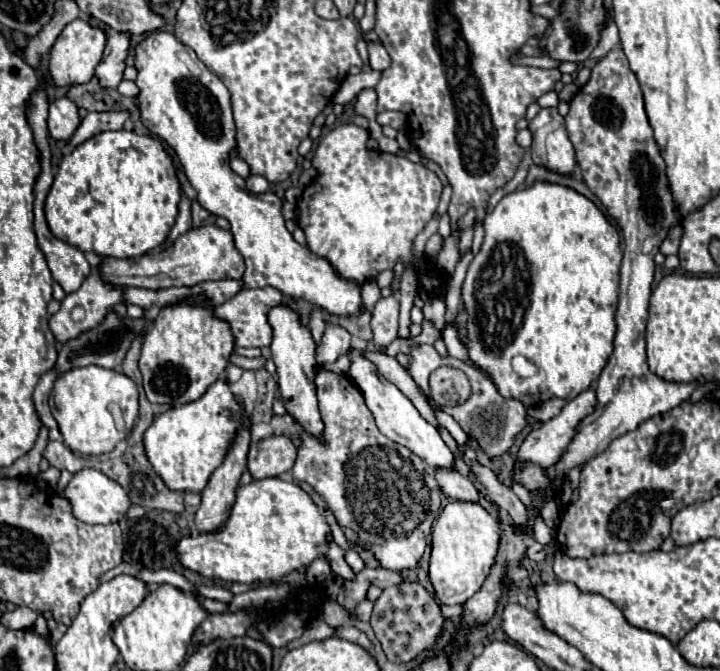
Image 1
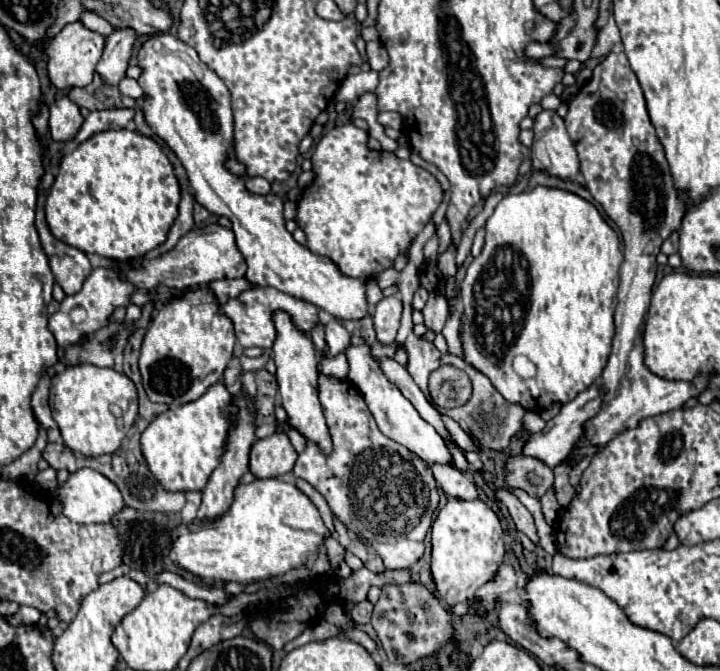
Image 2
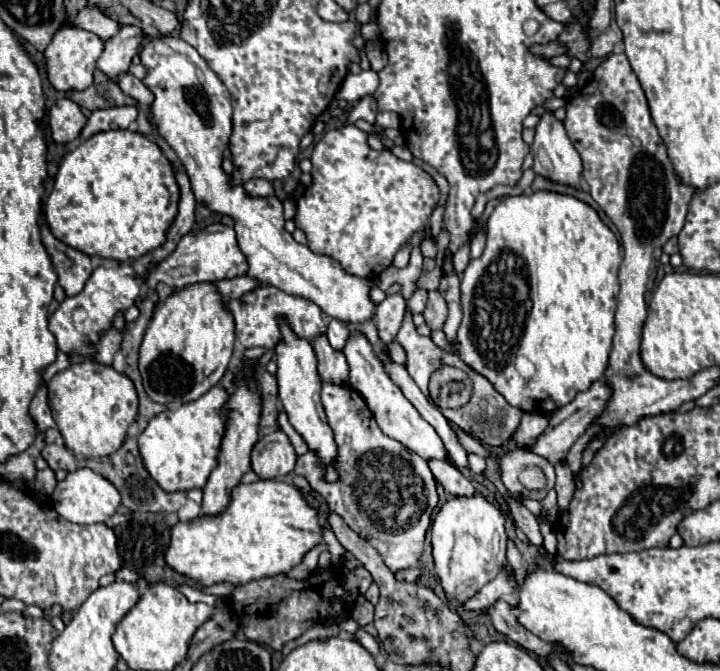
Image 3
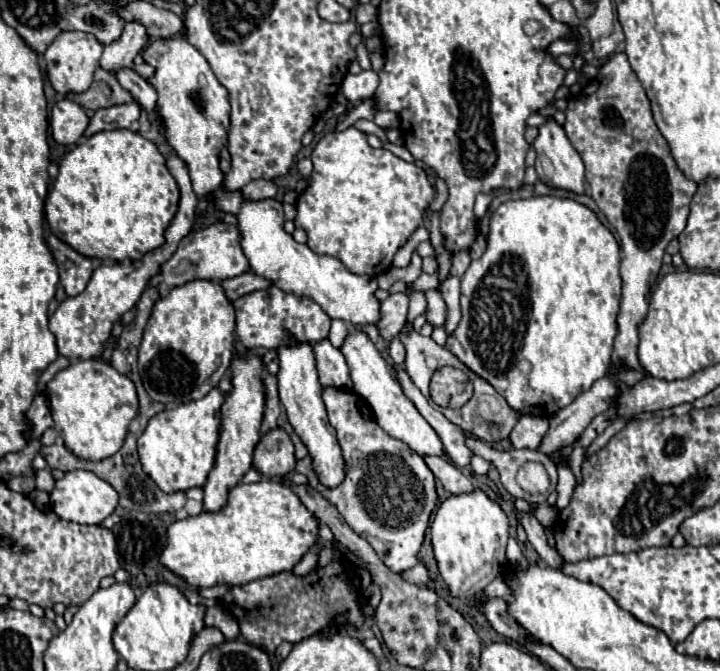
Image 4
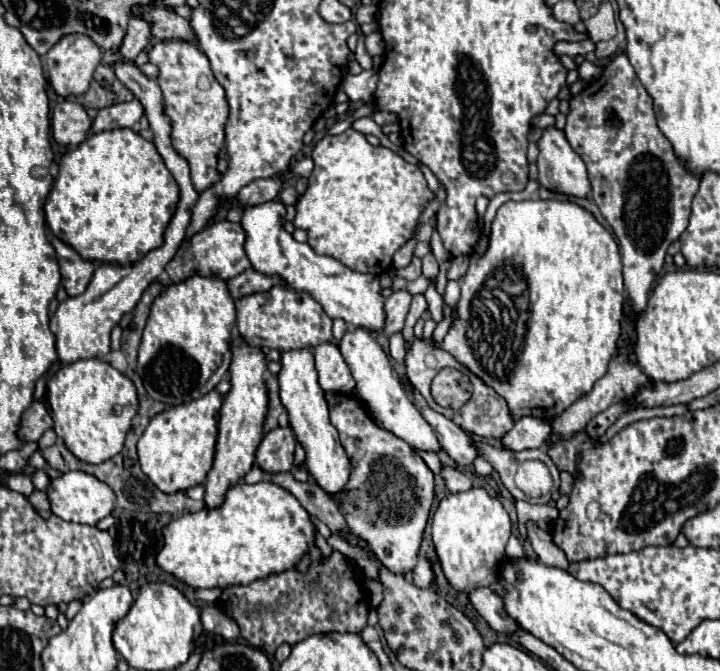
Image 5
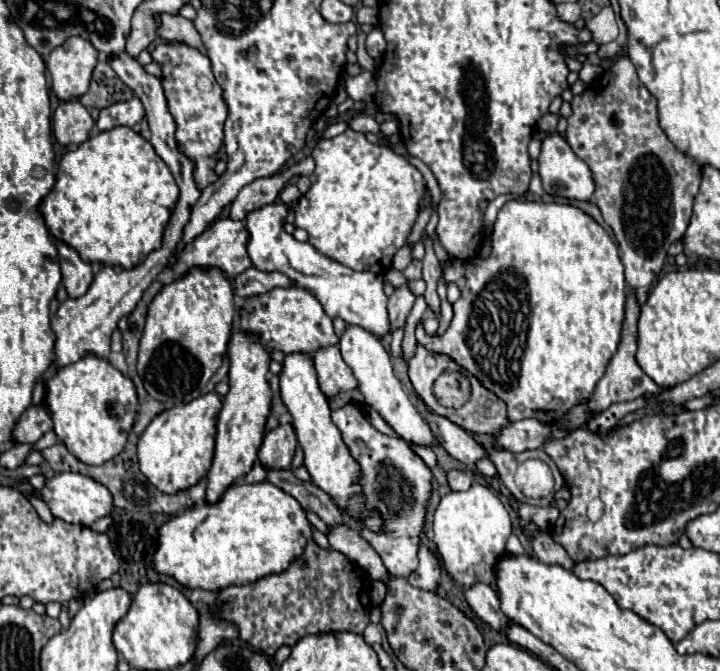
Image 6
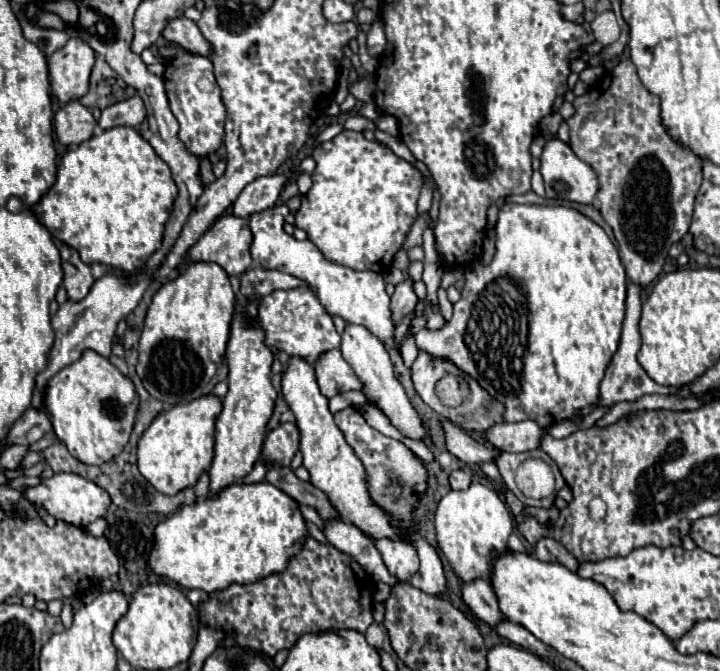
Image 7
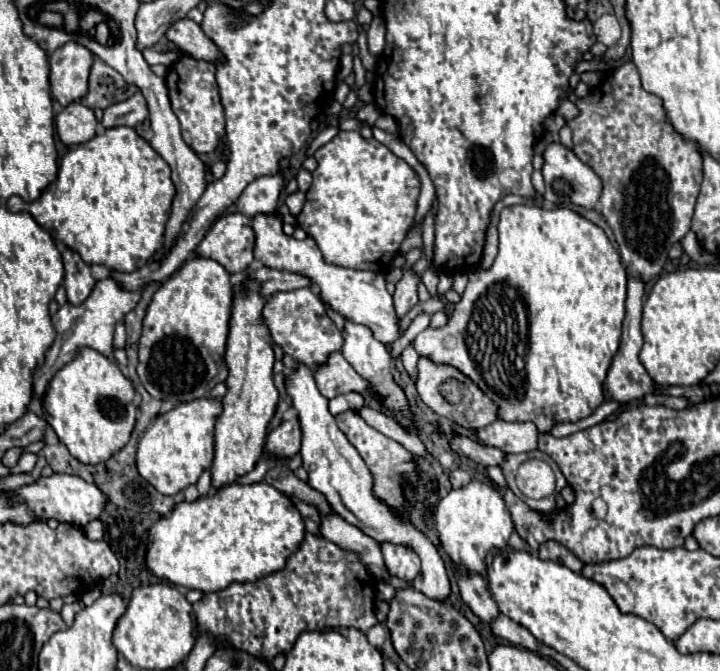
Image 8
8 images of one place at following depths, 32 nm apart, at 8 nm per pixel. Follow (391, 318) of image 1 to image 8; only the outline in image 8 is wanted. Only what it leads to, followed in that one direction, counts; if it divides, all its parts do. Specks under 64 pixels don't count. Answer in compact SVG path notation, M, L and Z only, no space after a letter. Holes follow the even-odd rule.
M404 270L404 276L396 284L396 292L394 292L394 310L398 318L402 318L412 306L418 304L418 294L416 294L418 282L420 278L412 270Z

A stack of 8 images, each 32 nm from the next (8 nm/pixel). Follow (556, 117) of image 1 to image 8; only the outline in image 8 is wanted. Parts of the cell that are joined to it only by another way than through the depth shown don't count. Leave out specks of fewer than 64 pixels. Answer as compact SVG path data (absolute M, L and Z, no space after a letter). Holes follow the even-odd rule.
M560 142L548 144L542 156L544 156L542 176L544 176L544 182L546 182L546 194L544 194L544 198L550 204L556 204L556 206L578 204L578 206L584 206L584 208L594 208L596 206L596 202L600 198L602 182L600 182L600 178L594 174L594 170L588 164L580 162L576 158L576 154L572 150L568 150Z

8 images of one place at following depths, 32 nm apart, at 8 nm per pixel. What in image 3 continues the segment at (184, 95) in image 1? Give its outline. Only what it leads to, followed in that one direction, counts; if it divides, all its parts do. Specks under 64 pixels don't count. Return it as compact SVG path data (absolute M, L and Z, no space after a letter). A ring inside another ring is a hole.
M168 34L152 38L140 50L140 64L148 68L142 82L154 94L154 102L148 106L150 124L172 146L184 164L196 202L234 220L238 246L250 262L248 276L256 278L262 286L270 284L286 294L302 296L318 304L336 320L370 320L376 308L368 296L374 286L372 280L346 274L334 258L314 254L308 246L298 244L284 228L282 202L276 196L256 198L246 194L242 184L230 186L232 178L222 168L222 154L228 148L232 134L230 94L200 54L190 44L182 42L182 38Z

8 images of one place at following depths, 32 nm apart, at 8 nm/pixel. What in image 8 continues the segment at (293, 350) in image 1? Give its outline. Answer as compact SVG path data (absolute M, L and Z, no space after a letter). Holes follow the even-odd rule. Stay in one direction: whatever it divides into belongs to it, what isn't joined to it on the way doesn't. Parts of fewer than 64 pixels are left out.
M296 364L296 370L286 376L286 394L292 400L292 408L298 412L298 422L302 430L300 454L304 460L302 466L308 470L310 476L308 484L326 496L338 516L358 526L364 534L378 543L405 543L405 546L412 548L422 560L422 588L416 590L434 600L446 600L446 596L450 594L450 580L446 576L444 560L440 558L436 546L420 530L416 530L408 518L390 510L372 494L372 476L356 448L348 442L348 438L336 426L334 416L328 412L328 400L318 392L318 386L314 382L314 370L306 364Z

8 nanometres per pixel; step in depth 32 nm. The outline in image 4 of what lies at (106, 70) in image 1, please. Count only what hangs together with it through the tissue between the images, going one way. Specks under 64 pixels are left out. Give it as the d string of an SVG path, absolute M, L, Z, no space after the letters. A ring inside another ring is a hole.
M128 22L122 30L122 36L104 46L104 52L100 56L100 68L116 74L116 70L122 70L122 68L130 68L132 60L136 54L140 54L140 50L146 46L148 42L148 34L146 34L146 28L138 22Z

